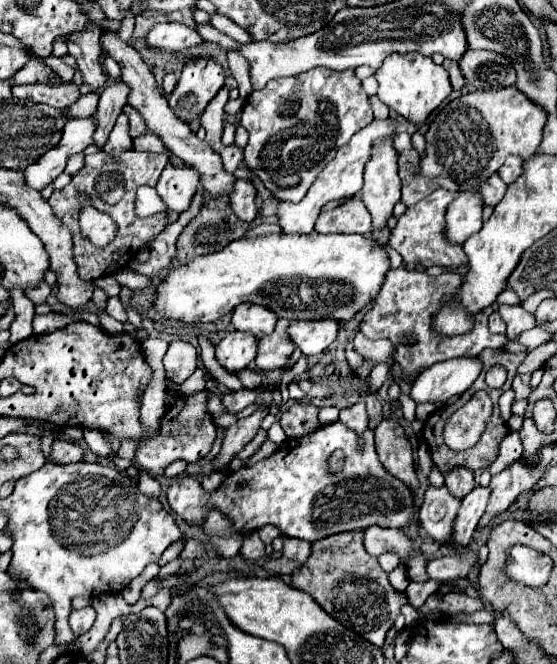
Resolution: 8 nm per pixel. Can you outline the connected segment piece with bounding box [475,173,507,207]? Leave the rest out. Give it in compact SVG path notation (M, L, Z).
M495 173L495 175L491 175L487 181L483 181L481 185L477 185L475 191L479 193L483 205L491 205L491 207L495 207L495 205L503 199L505 189L507 189L507 185L505 185L503 179Z

